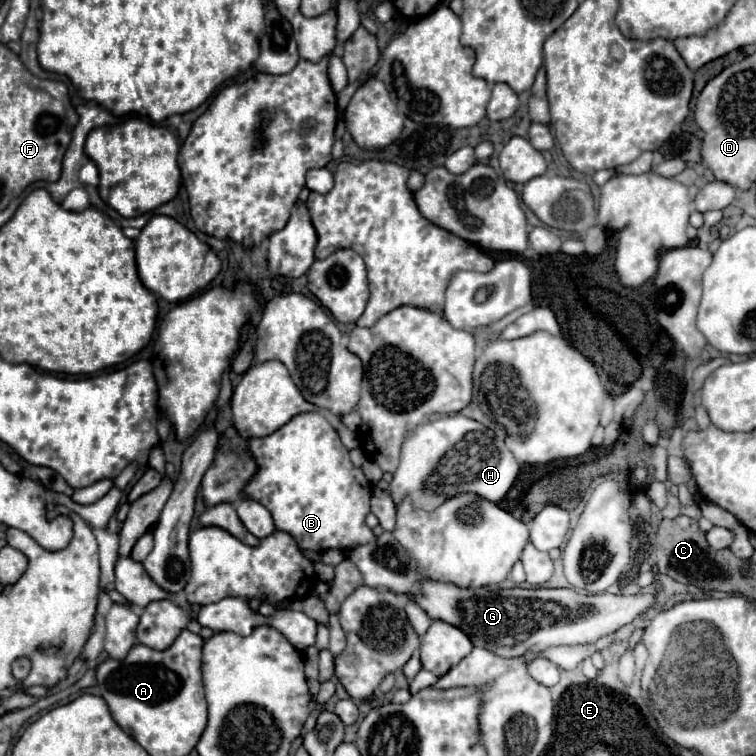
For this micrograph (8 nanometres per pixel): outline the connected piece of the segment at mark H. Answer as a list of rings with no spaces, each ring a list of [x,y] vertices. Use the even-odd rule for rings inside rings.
[[[461,413],[443,415],[435,421],[417,425],[407,433],[401,447],[401,463],[389,483],[389,495],[395,505],[403,499],[411,499],[415,509],[423,509],[427,513],[461,493],[475,493],[497,503],[507,495],[517,473],[517,459],[505,445],[497,445],[491,429]]]

